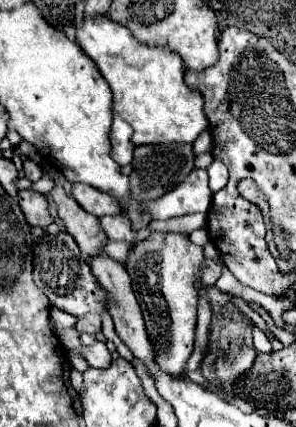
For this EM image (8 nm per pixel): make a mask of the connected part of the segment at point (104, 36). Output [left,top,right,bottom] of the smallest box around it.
[77,17,209,145]

